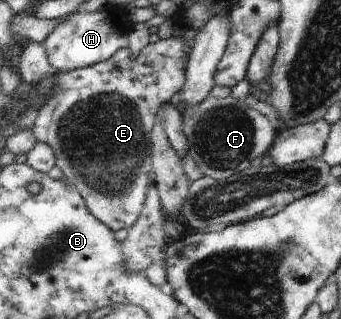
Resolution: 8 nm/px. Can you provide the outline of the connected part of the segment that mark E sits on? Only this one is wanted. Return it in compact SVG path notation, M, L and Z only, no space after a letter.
M172 35L172 37L165 40L158 40L155 44L148 44L138 54L134 53L129 47L122 49L107 62L94 64L87 68L78 68L72 71L57 71L54 74L54 87L52 87L52 93L46 101L46 105L40 110L35 126L33 127L34 135L40 143L48 143L56 155L56 167L62 171L64 180L66 180L72 187L76 187L82 197L86 200L90 213L103 221L108 227L113 228L114 231L127 230L131 228L141 217L141 211L145 207L146 195L150 190L150 185L153 183L153 143L152 143L152 131L156 127L157 111L159 108L168 104L171 97L176 94L181 94L186 87L186 64L188 63L191 48L180 39L178 36Z

